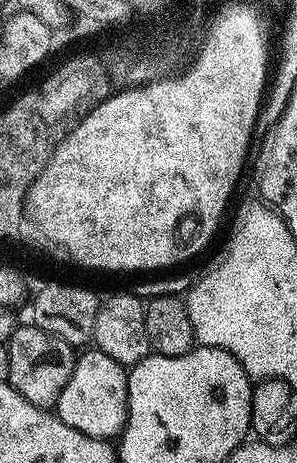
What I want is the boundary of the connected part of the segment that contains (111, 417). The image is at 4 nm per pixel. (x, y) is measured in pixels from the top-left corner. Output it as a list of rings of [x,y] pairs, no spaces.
[[[92,346],[84,351],[88,350],[76,356],[76,365],[70,380],[66,386],[62,386],[54,412],[66,426],[76,432],[90,438],[111,441],[119,437],[128,417],[128,372],[125,365],[110,358],[110,354],[102,349]]]

